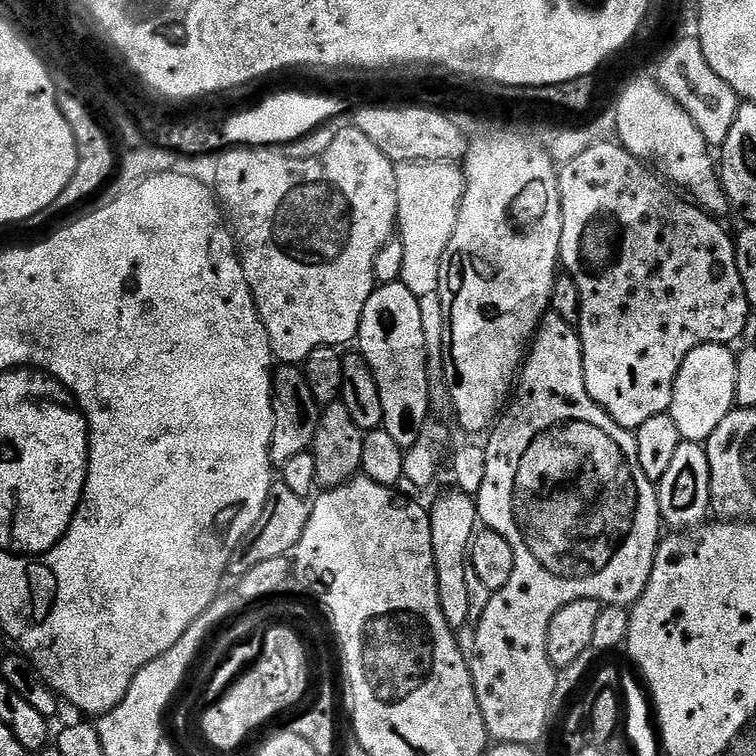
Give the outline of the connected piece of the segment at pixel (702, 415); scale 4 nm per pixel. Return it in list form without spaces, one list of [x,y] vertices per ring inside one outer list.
[[[722,344],[698,346],[682,362],[678,378],[674,382],[674,394],[670,415],[678,426],[681,441],[704,444],[718,430],[722,418],[730,415],[735,405],[736,352]]]

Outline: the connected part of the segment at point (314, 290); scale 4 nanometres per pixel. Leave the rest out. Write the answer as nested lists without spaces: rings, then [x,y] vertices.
[[[353,126],[341,127],[338,138],[326,150],[326,154],[318,154],[318,158],[306,158],[297,162],[294,158],[286,158],[283,151],[273,150],[268,146],[232,146],[219,153],[220,161],[216,164],[216,184],[214,195],[230,225],[240,253],[240,265],[246,274],[246,282],[252,291],[258,314],[266,326],[266,334],[270,338],[273,357],[280,364],[303,365],[310,354],[319,348],[339,349],[340,344],[348,344],[360,335],[362,310],[366,310],[366,302],[370,302],[370,294],[378,287],[374,274],[374,258],[378,258],[378,250],[393,239],[397,231],[396,215],[398,214],[398,182],[396,181],[396,164],[374,146],[362,130]]]

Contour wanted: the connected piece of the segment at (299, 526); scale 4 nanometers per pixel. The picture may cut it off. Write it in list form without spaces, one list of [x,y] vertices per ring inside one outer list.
[[[283,482],[273,483],[270,494],[266,498],[266,506],[262,506],[262,514],[258,514],[258,522],[250,526],[250,534],[246,534],[246,538],[242,538],[234,554],[230,554],[228,576],[232,578],[245,576],[261,562],[295,553],[311,513],[308,500],[298,498],[298,494],[293,494],[290,486],[286,486]]]

